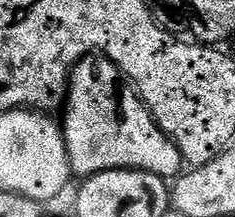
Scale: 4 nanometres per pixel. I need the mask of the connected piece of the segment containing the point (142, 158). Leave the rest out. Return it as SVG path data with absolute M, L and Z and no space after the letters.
M87 55L73 66L64 111L65 148L74 176L88 177L104 171L146 171L172 181L182 174L179 149L159 129L129 80L104 55Z

